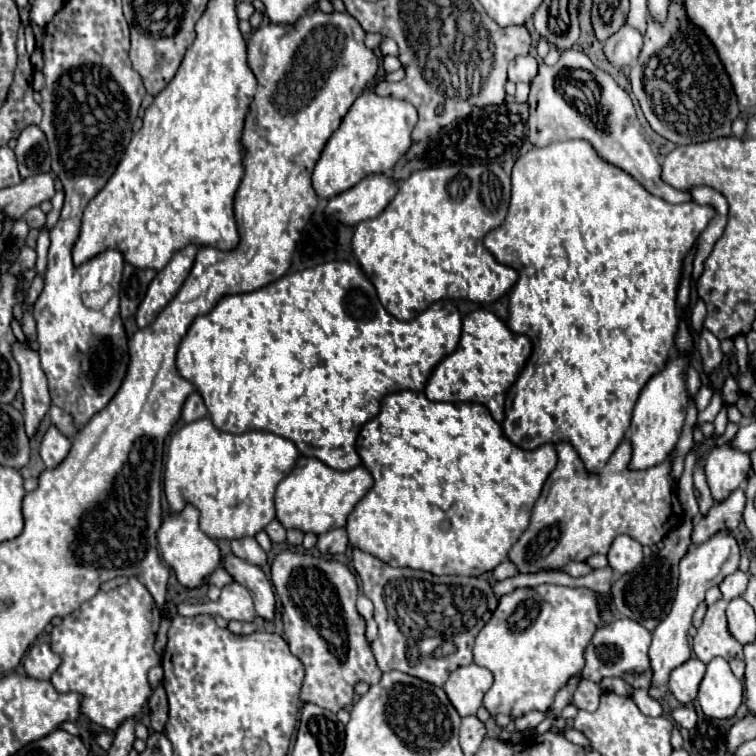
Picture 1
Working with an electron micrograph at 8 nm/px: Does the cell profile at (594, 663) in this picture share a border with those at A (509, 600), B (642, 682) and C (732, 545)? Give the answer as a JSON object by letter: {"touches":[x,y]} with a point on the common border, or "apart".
{"A":{"touches":[585,648]},"B":{"touches":[636,674]},"C":{"touches":[648,652]}}

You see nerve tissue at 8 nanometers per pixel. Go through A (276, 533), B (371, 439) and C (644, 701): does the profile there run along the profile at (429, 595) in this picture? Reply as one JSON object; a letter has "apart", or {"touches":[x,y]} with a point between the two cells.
{"A":"apart","B":{"touches":[415,568]},"C":"apart"}

